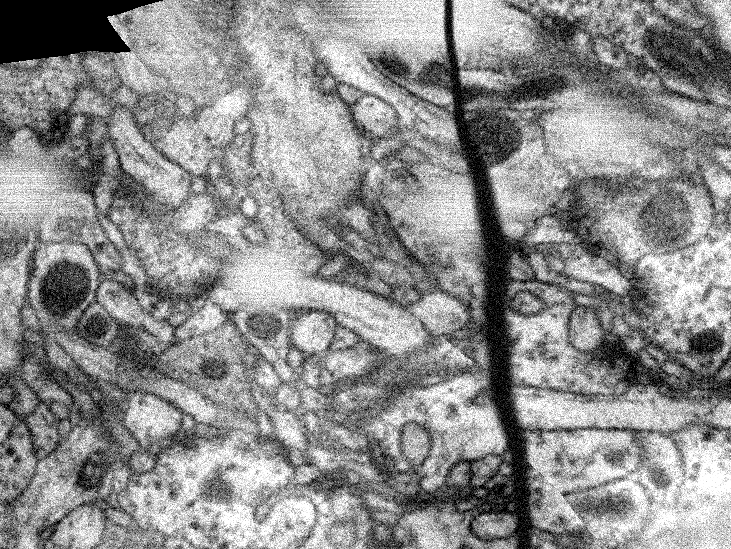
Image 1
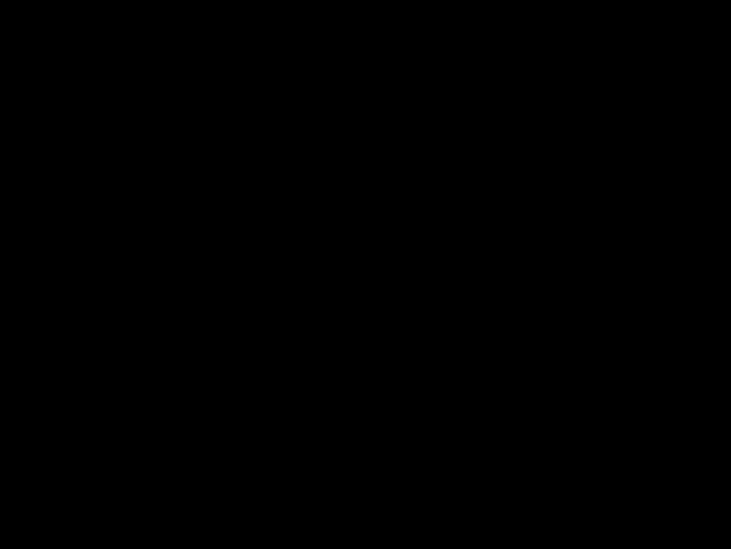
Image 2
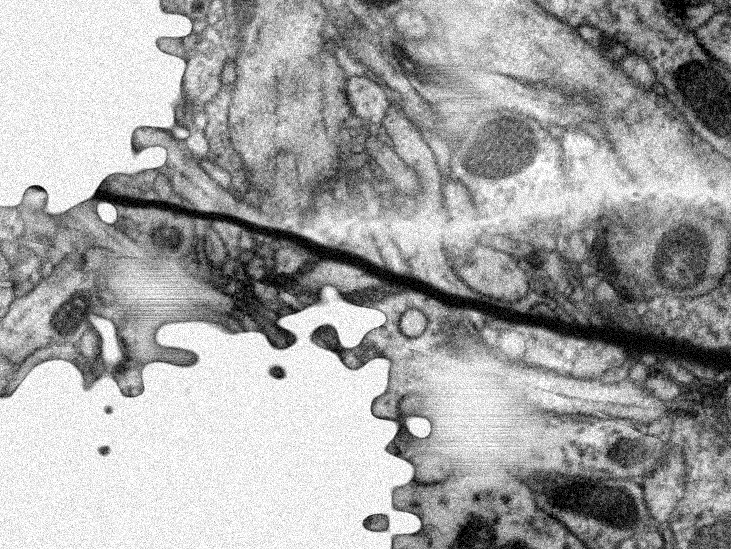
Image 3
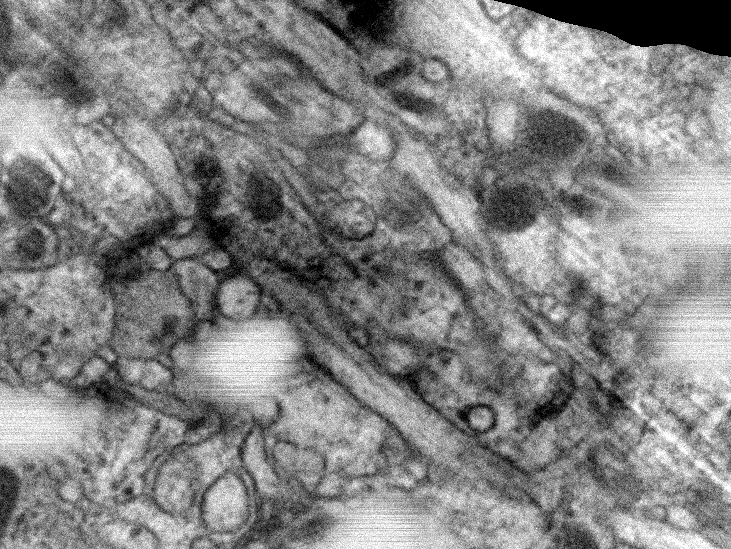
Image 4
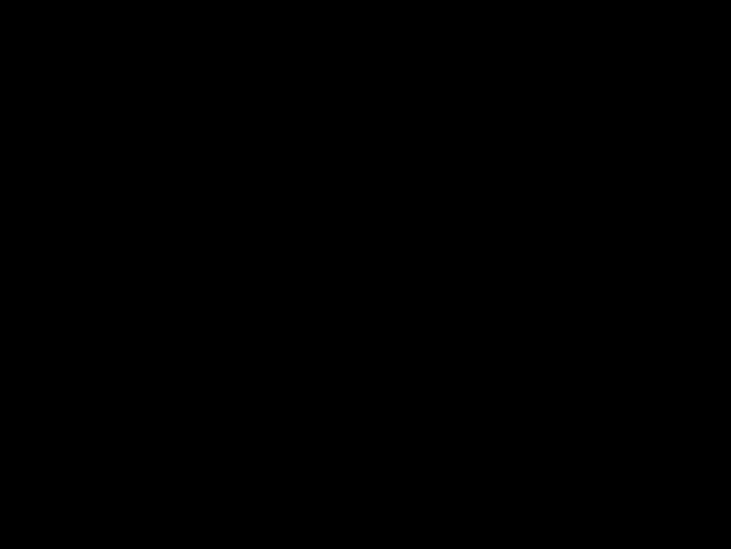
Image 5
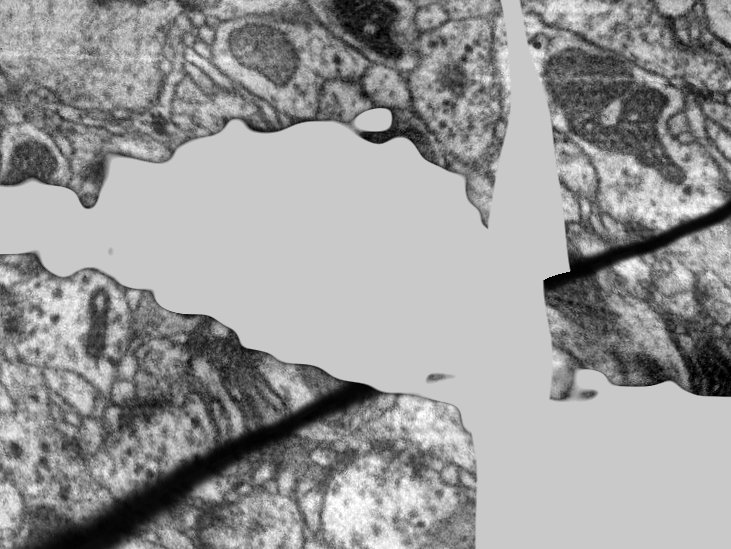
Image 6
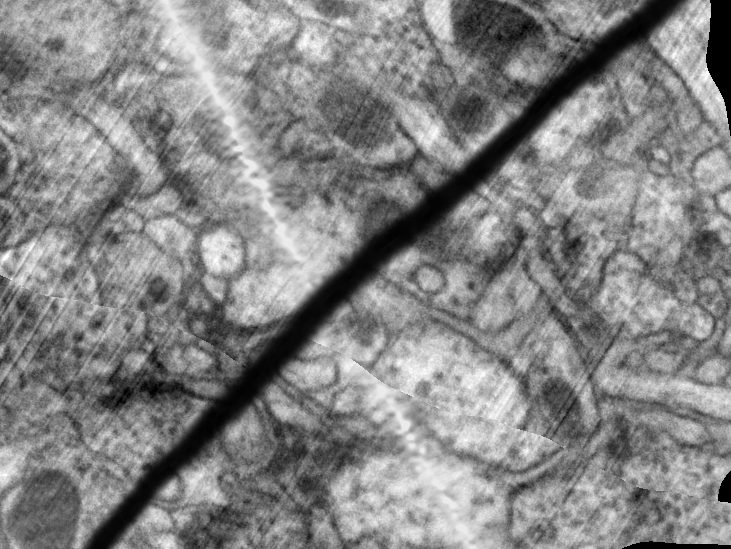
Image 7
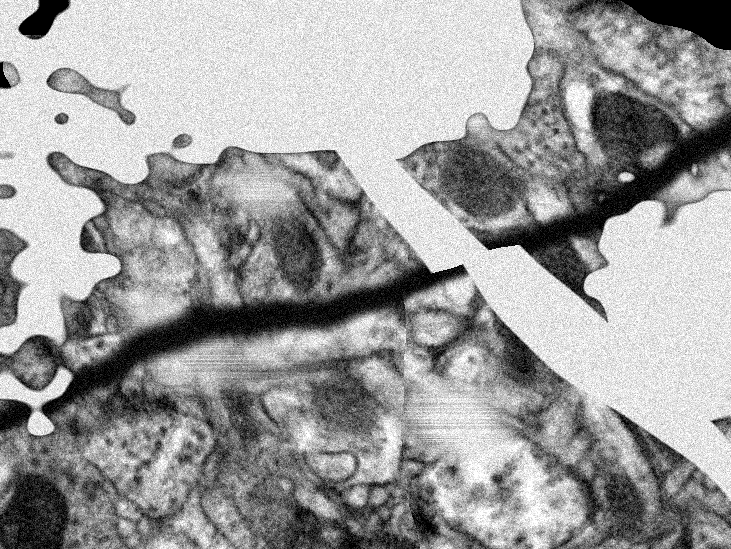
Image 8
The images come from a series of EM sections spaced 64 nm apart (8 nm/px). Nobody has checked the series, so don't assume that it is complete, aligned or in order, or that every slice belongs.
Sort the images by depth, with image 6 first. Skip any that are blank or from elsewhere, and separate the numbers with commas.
6, 8, 7, 4, 1, 3

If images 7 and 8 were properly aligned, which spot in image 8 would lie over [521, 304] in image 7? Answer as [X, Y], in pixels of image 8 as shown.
[592, 412]

